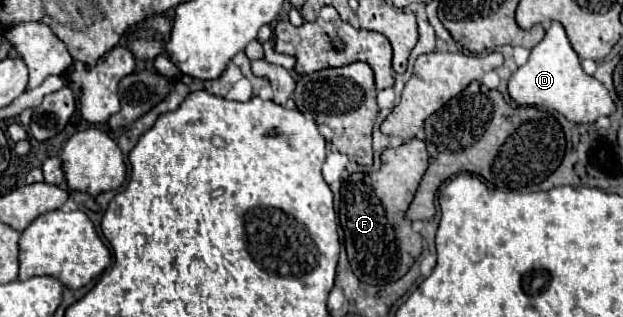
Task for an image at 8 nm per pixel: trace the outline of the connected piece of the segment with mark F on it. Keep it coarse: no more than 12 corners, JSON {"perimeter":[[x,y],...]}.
{"perimeter":[[426,145],[384,149],[342,185],[354,275],[388,285],[422,253],[404,217]]}

